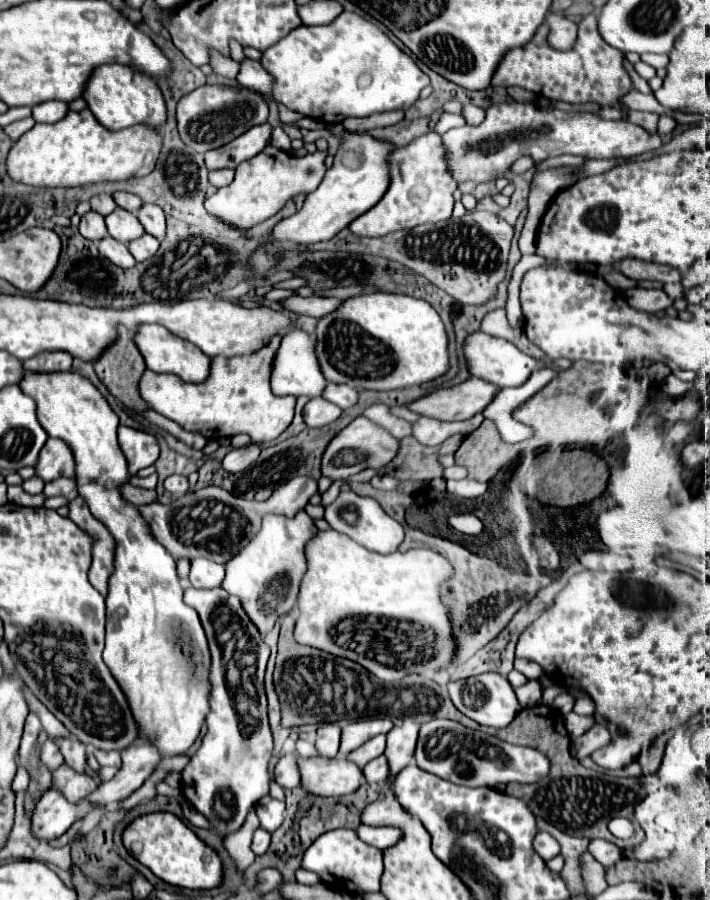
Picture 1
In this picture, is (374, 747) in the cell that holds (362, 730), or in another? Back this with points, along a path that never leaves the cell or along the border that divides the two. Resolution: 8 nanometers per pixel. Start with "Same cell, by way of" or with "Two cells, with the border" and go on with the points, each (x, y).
Two cells, with the border (347, 758), (349, 753), (361, 747), (369, 739), (380, 734), (386, 734)

